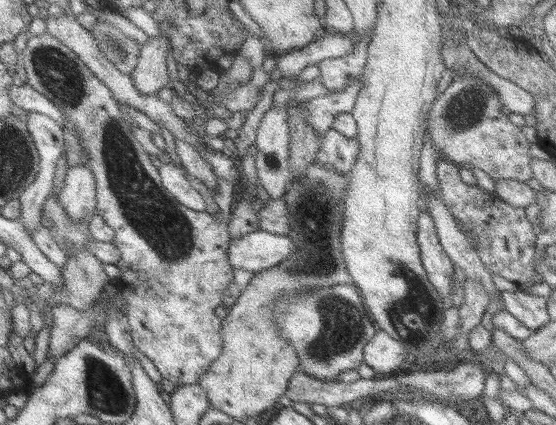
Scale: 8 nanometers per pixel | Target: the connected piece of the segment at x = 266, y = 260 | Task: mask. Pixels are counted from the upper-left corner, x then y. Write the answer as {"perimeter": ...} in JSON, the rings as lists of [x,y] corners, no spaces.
{"perimeter":[[[256,230],[241,239],[229,242],[226,254],[232,270],[259,273],[287,260],[293,253],[293,244],[285,235],[273,235]]]}

